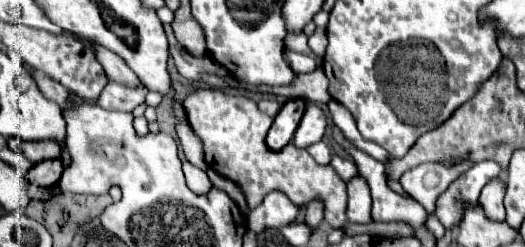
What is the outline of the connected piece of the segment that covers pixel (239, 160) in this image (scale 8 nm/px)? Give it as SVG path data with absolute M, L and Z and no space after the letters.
M198 89L184 97L182 101L188 123L192 131L200 137L204 145L204 159L212 171L240 185L250 209L258 207L270 191L286 191L290 199L298 205L306 205L312 199L324 201L324 223L340 229L346 223L346 183L338 173L326 165L314 163L306 149L298 149L288 143L280 151L272 151L266 145L268 129L272 127L272 117L262 113L248 95L232 95L220 89Z

